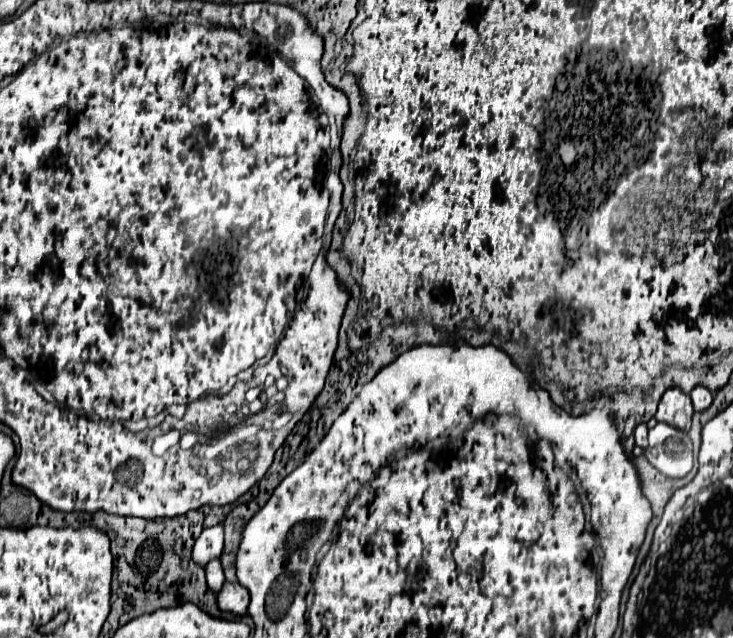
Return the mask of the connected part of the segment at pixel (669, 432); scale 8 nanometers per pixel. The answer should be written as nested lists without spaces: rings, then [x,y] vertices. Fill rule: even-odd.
[[[657,423],[649,429],[649,445],[645,457],[657,471],[667,477],[685,477],[693,467],[691,439],[667,423]]]

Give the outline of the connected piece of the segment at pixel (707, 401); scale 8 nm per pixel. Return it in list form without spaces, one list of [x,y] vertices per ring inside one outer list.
[[[697,385],[689,395],[691,395],[691,399],[693,399],[693,409],[695,409],[695,411],[707,409],[707,407],[711,405],[711,401],[713,401],[713,393],[711,393],[709,389],[701,387],[701,385]]]

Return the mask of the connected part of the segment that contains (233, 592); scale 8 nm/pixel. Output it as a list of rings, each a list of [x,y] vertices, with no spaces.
[[[225,583],[217,595],[217,605],[221,611],[245,615],[249,607],[249,591],[239,583]]]

